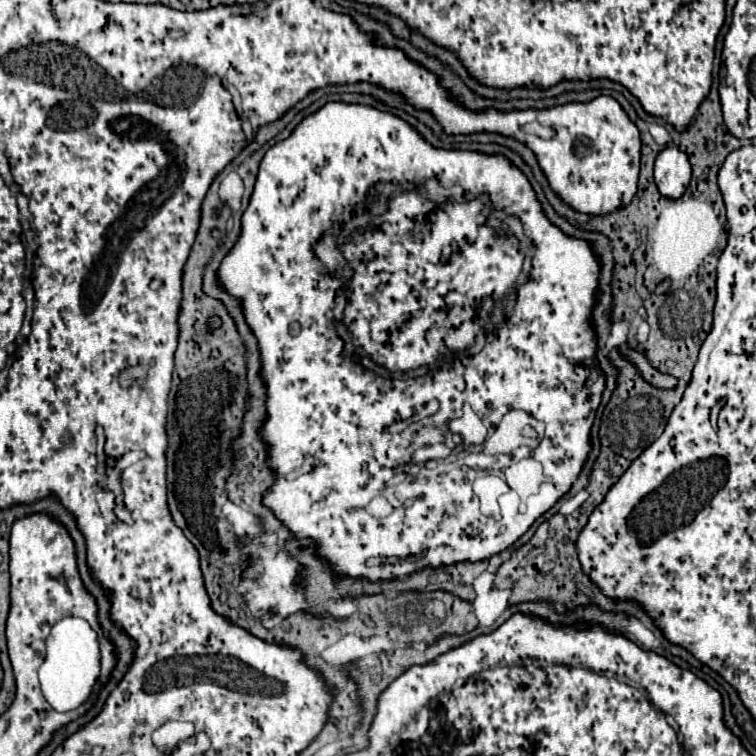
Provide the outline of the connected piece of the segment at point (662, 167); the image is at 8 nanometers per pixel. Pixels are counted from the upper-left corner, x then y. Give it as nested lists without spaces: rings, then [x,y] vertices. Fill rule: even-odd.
[[[664,148],[654,166],[654,178],[660,194],[670,200],[678,200],[690,184],[690,162],[678,148]]]

